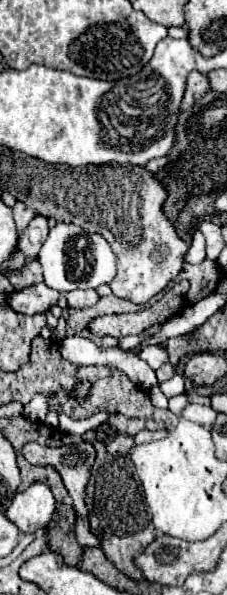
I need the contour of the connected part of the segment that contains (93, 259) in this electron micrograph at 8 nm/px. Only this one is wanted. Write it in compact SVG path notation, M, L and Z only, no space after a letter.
M57 222L57 226L51 228L49 238L41 246L37 260L43 268L45 284L59 292L71 292L77 288L97 288L101 284L109 284L115 278L115 254L107 240L75 224Z

